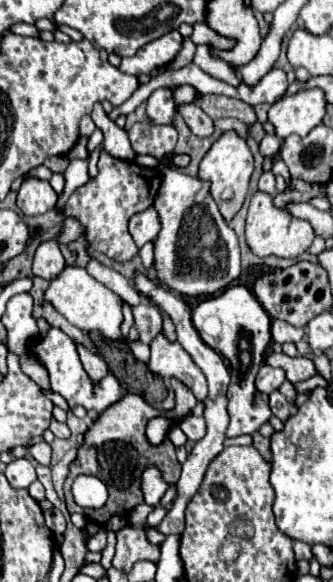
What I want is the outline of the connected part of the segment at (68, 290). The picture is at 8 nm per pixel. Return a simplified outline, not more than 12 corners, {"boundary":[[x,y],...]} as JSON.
{"boundary":[[66,267],[46,301],[72,325],[122,341],[122,299]]}

